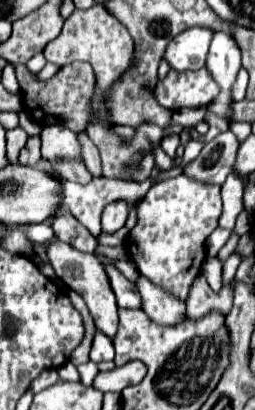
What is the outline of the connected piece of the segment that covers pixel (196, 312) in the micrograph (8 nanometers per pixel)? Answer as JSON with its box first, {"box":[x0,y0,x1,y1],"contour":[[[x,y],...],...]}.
{"box":[187,274,233,320],"contour":[[[201,274],[195,282],[193,288],[189,292],[189,300],[187,300],[187,318],[189,320],[199,320],[211,312],[221,312],[223,316],[229,314],[229,310],[233,308],[233,290],[231,290],[233,282],[223,286],[221,292],[213,292],[205,280],[205,276]]]}

